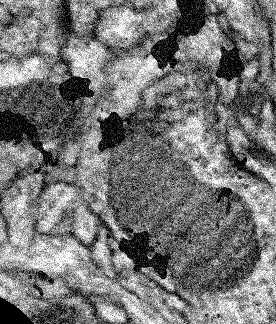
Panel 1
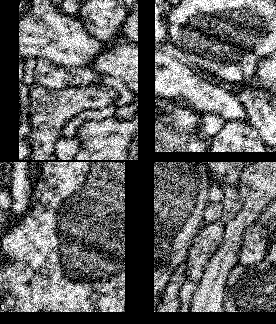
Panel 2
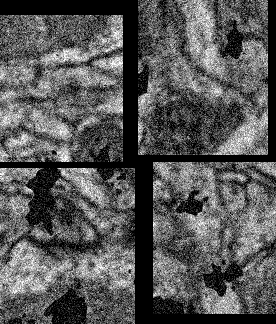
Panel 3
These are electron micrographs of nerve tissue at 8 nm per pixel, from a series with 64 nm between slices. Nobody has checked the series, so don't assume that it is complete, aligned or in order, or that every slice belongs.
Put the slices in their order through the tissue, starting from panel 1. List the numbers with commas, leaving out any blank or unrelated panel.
1, 2, 3

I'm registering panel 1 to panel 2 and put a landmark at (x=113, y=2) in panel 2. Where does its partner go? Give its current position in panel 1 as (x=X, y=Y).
(x=99, y=12)

